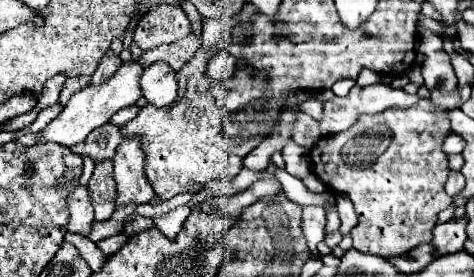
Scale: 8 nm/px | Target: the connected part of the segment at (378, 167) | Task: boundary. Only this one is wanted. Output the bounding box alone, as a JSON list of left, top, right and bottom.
[309,100,453,258]

